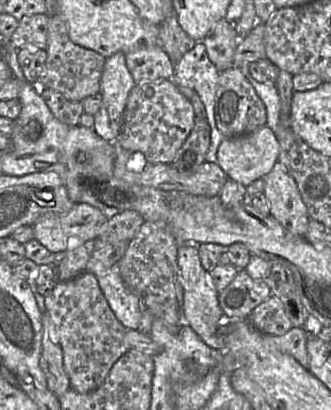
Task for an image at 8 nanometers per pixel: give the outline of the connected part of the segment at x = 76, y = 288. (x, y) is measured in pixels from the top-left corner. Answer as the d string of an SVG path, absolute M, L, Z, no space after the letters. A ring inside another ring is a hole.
M88 271L69 281L57 282L52 293L45 297L45 306L63 352L63 365L71 388L81 394L95 391L116 361L130 350L124 337L126 327L111 311L96 276Z

